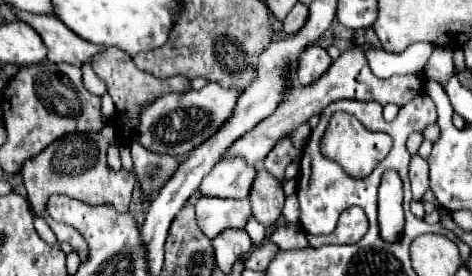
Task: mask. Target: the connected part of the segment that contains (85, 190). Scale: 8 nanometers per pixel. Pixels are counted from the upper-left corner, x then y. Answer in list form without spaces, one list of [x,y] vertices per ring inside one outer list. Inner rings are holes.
[[[105,124],[103,130],[97,134],[65,134],[51,142],[41,154],[33,156],[25,166],[21,168],[23,174],[23,184],[27,188],[27,198],[31,202],[31,208],[35,214],[43,216],[51,230],[55,232],[59,242],[69,242],[73,250],[79,252],[81,260],[85,260],[85,240],[73,226],[65,226],[61,222],[55,222],[47,214],[47,200],[53,194],[65,194],[69,198],[77,198],[85,204],[105,204],[111,202],[117,210],[125,212],[131,204],[131,194],[135,186],[135,176],[133,172],[123,170],[123,176],[113,174],[109,164],[107,164],[107,148],[117,140],[117,126],[115,124]]]

